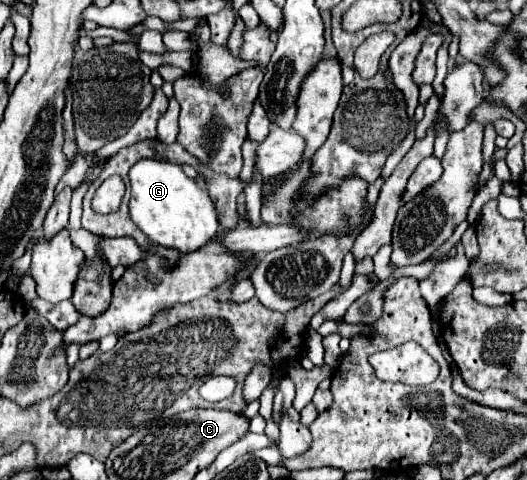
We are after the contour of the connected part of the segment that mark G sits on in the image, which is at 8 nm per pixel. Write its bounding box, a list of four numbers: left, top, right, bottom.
[130,159,220,255]

